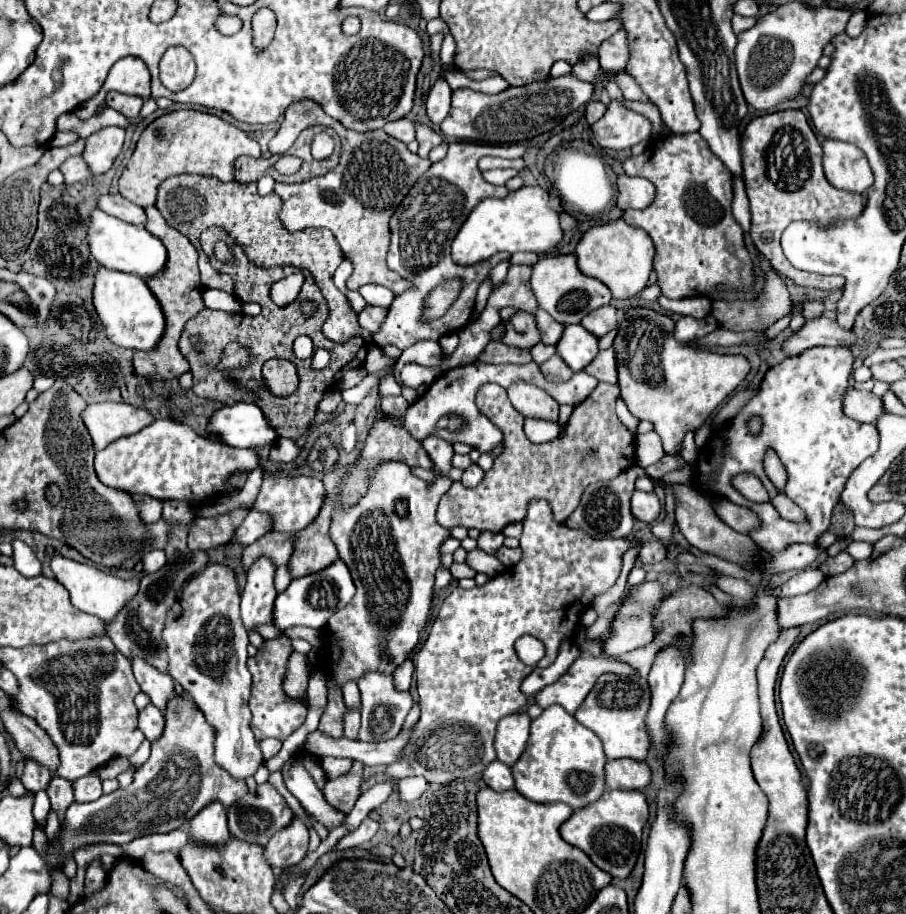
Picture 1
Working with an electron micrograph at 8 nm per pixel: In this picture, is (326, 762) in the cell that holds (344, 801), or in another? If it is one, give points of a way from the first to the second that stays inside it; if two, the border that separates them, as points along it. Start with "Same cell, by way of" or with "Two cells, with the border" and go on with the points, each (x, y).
Two cells, with the border (326, 780), (333, 780), (337, 779), (338, 777), (343, 777), (347, 775), (350, 769), (352, 768), (352, 760)

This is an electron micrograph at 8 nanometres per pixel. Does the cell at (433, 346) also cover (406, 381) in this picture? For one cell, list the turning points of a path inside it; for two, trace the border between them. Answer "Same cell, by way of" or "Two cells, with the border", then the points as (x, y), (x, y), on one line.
Two cells, with the border (401, 387), (401, 377), (399, 377), (399, 373), (401, 373), (401, 369), (407, 363), (418, 363), (419, 365), (425, 367), (438, 368), (441, 373)

